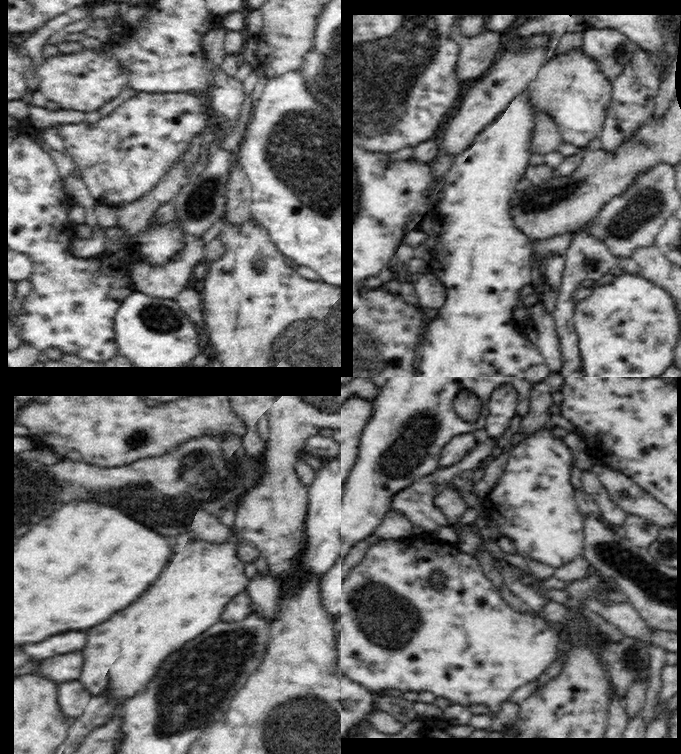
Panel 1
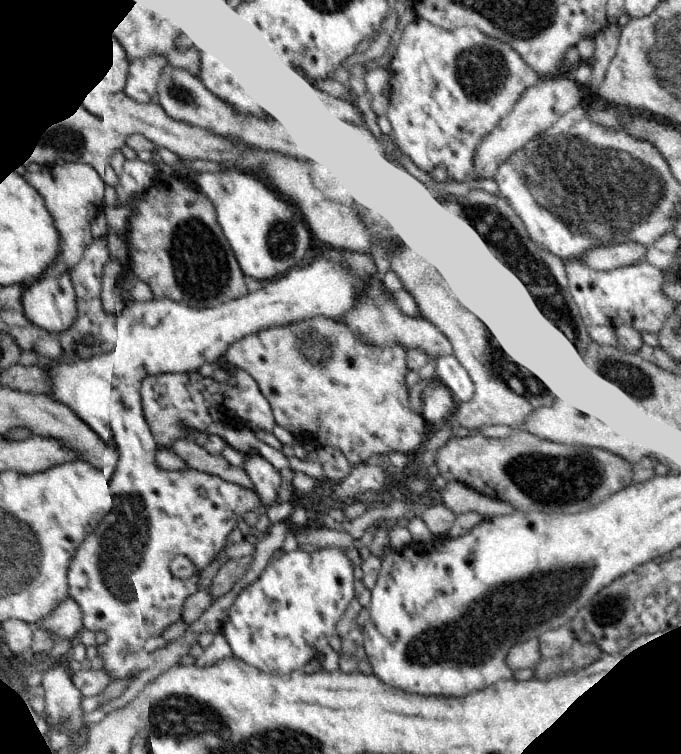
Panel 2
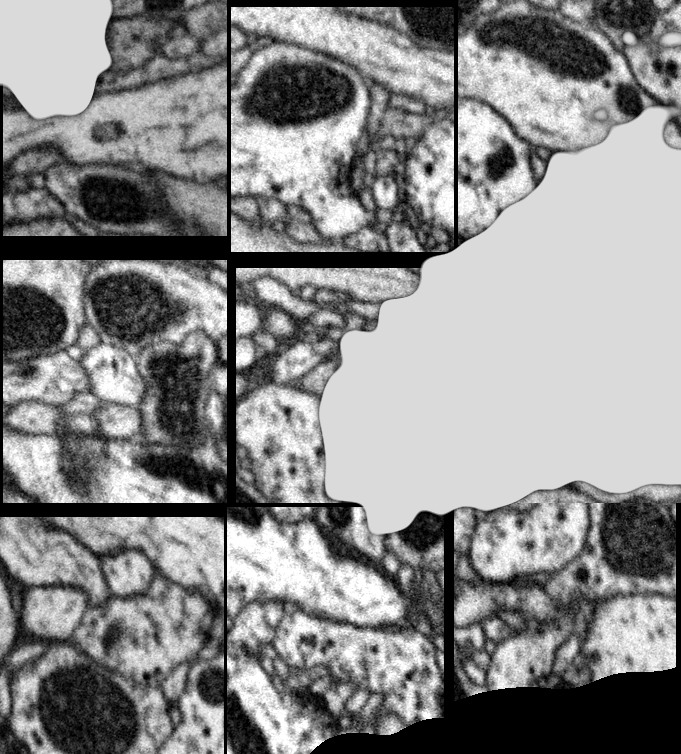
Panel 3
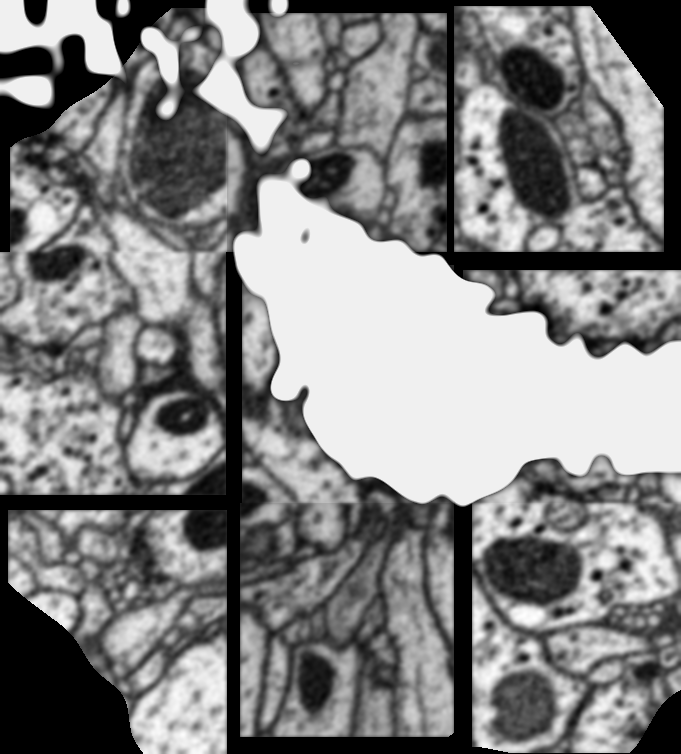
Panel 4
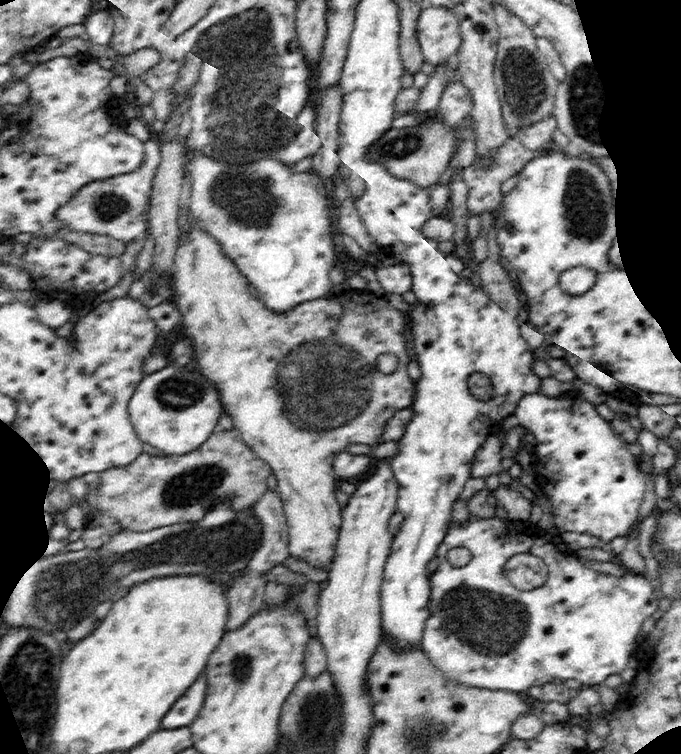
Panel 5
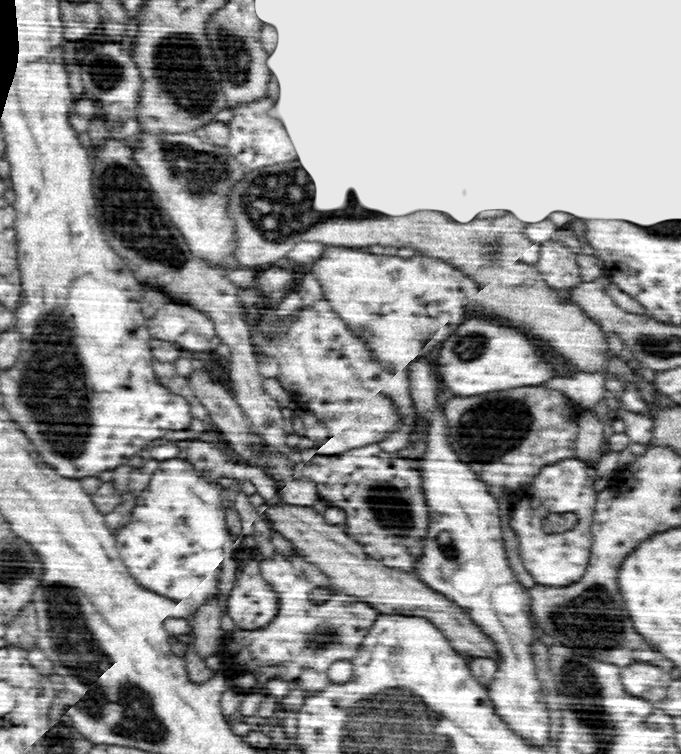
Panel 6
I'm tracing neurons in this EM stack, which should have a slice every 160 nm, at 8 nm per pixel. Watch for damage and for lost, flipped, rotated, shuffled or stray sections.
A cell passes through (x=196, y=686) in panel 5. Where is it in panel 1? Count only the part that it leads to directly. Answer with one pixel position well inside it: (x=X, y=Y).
(x=70, y=642)

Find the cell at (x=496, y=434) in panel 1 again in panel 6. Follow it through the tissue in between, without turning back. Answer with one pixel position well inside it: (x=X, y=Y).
(x=176, y=545)

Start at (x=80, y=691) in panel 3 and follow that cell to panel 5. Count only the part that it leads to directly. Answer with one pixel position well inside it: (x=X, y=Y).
(x=68, y=134)

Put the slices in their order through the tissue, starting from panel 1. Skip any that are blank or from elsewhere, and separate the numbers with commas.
1, 5, 4, 2, 6, 3

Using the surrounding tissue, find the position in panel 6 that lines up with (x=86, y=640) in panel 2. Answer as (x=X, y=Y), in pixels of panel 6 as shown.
(x=265, y=721)

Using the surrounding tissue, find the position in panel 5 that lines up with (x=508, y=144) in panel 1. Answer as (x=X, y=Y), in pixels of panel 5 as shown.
(x=377, y=93)

